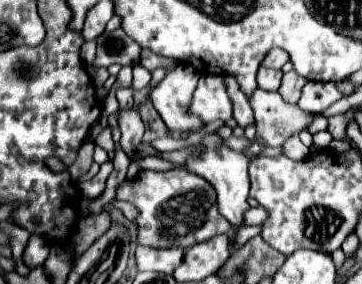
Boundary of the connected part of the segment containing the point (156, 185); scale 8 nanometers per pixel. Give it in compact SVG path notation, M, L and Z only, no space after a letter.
M187 169L173 171L143 171L133 183L121 183L117 189L117 199L131 201L139 207L137 227L139 245L153 247L187 247L187 241L201 243L215 235L231 235L231 225L219 213L215 201L215 189L203 181L203 177L189 173Z

